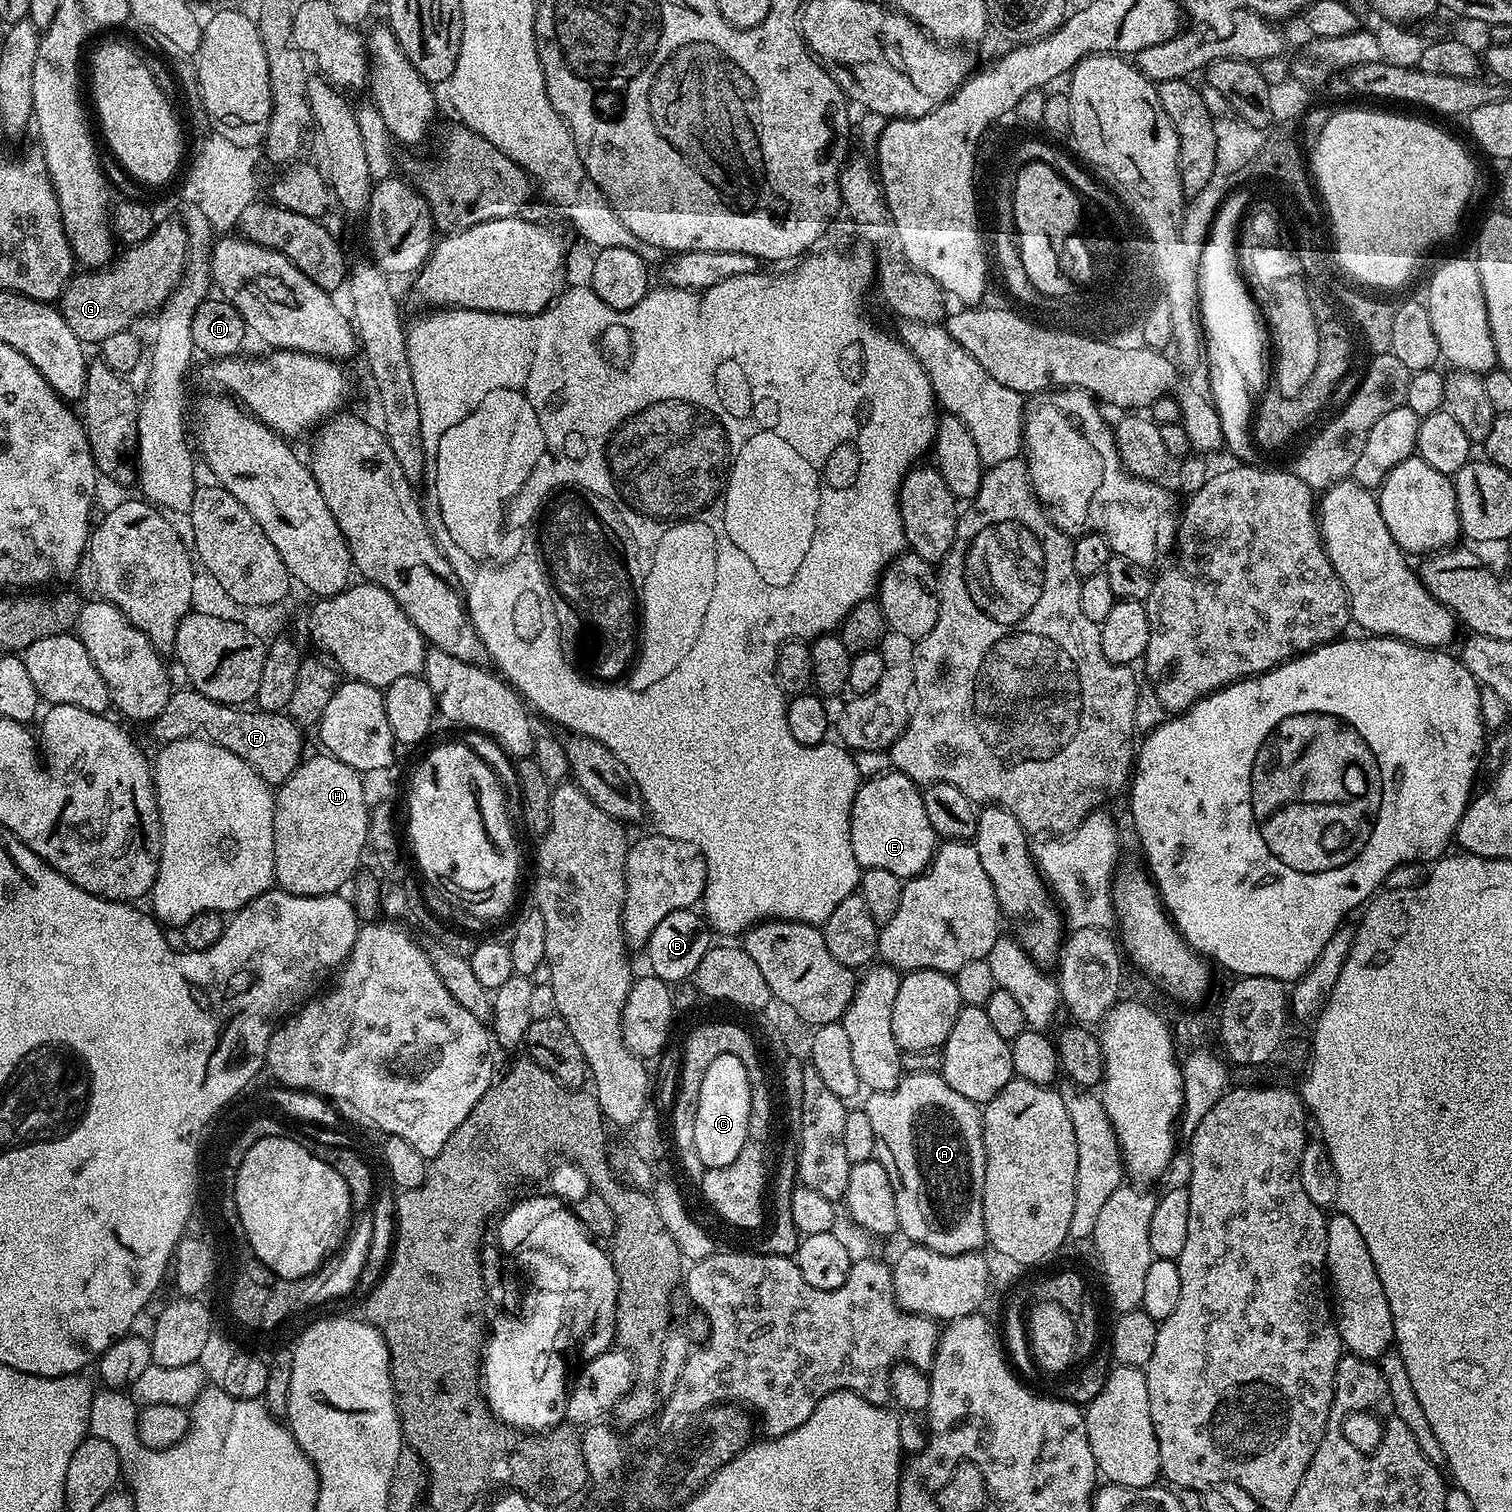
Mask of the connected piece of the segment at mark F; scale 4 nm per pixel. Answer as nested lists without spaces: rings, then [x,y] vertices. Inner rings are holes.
[[[173,691],[166,702],[162,714],[151,721],[152,736],[159,742],[169,740],[208,740],[211,744],[222,746],[251,768],[270,786],[283,784],[286,778],[296,769],[302,759],[304,744],[300,741],[301,729],[286,714],[251,710],[244,712],[243,707],[230,704],[219,704],[216,700],[206,698],[200,692]]]

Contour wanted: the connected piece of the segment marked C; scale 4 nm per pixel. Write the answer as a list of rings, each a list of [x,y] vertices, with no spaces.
[[[722,1054],[722,1058],[714,1058],[714,1063],[706,1069],[695,1123],[695,1145],[705,1169],[730,1166],[748,1141],[748,1119],[754,1103],[752,1086],[753,1081],[746,1074],[744,1062],[734,1058],[734,1054]]]

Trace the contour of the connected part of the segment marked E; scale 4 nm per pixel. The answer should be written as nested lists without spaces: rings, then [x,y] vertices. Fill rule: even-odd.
[[[887,771],[873,780],[865,779],[856,791],[850,842],[861,869],[890,870],[890,874],[907,882],[928,871],[932,857],[936,855],[938,837],[934,826],[930,826],[930,818],[926,818],[924,797],[917,781],[911,780],[902,771]]]

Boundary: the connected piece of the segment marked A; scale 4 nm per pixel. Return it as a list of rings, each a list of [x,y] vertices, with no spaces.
[[[914,1072],[905,1075],[893,1092],[874,1092],[862,1104],[863,1111],[870,1118],[870,1127],[874,1129],[876,1143],[875,1159],[890,1174],[890,1182],[894,1190],[894,1206],[898,1210],[899,1231],[909,1236],[913,1245],[928,1248],[943,1256],[961,1256],[967,1252],[983,1249],[986,1244],[984,1234],[984,1118],[981,1105],[975,1104],[970,1098],[962,1098],[958,1090],[954,1090],[944,1081],[943,1075],[935,1072]]]

